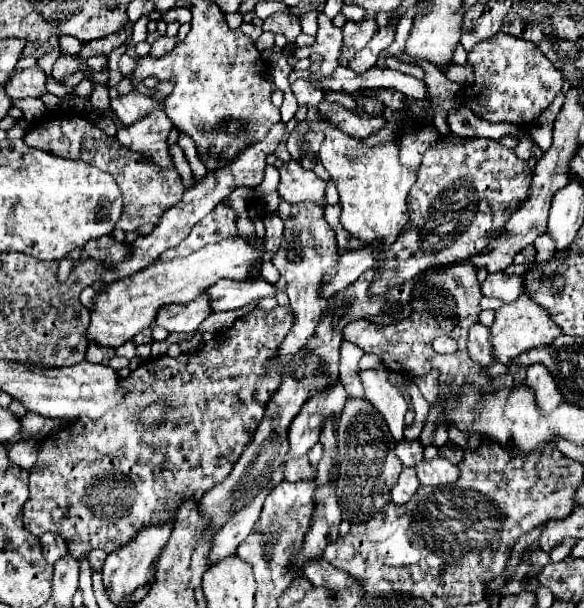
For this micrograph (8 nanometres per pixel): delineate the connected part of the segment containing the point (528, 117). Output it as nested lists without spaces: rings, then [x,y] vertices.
[[[496,34],[478,42],[468,52],[474,70],[474,84],[464,88],[462,106],[488,122],[508,122],[528,126],[534,122],[562,90],[562,72],[532,44],[510,34]]]

